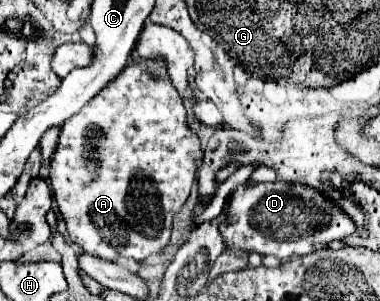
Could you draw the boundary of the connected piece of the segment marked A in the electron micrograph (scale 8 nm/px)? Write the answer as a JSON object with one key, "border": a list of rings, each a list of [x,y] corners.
{"border":[[[140,61],[136,65],[130,65],[126,67],[112,83],[108,83],[92,101],[88,101],[88,105],[84,105],[84,109],[80,109],[80,113],[72,115],[72,119],[68,119],[64,125],[62,125],[62,131],[60,131],[60,139],[58,139],[58,147],[56,147],[56,153],[52,157],[52,163],[50,163],[50,173],[48,173],[48,179],[50,179],[50,187],[52,187],[52,193],[54,193],[54,199],[58,203],[58,209],[66,221],[66,227],[68,227],[68,235],[70,239],[80,245],[84,249],[84,253],[88,255],[94,255],[94,257],[100,257],[100,259],[110,259],[110,261],[116,261],[118,257],[130,257],[134,261],[144,261],[148,255],[152,253],[158,253],[162,251],[168,241],[170,241],[170,233],[172,233],[172,219],[174,215],[182,209],[182,205],[186,203],[188,195],[190,195],[190,189],[192,189],[192,183],[196,179],[196,173],[198,173],[198,161],[202,161],[204,157],[204,151],[200,147],[200,139],[198,135],[186,125],[186,109],[184,109],[184,103],[180,99],[180,95],[176,93],[170,77],[166,75],[166,69],[162,63],[148,63],[148,61]]]}

